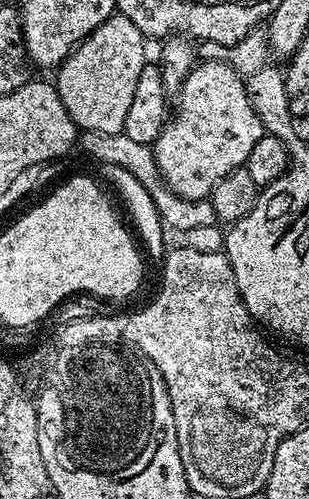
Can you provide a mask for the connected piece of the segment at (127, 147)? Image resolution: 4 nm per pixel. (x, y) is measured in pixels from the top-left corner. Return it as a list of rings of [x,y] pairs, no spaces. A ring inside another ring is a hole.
[[[85,130],[78,138],[79,149],[84,149],[94,161],[100,162],[104,166],[117,166],[126,168],[126,172],[134,172],[138,180],[146,187],[146,192],[150,192],[154,204],[160,213],[160,219],[164,222],[169,231],[172,230],[204,230],[208,225],[216,222],[216,213],[212,207],[211,201],[186,200],[180,198],[166,184],[166,180],[161,176],[160,169],[156,163],[156,157],[152,151],[152,146],[138,144],[135,140],[130,140],[130,136],[125,134],[107,134],[106,132],[94,132]]]

